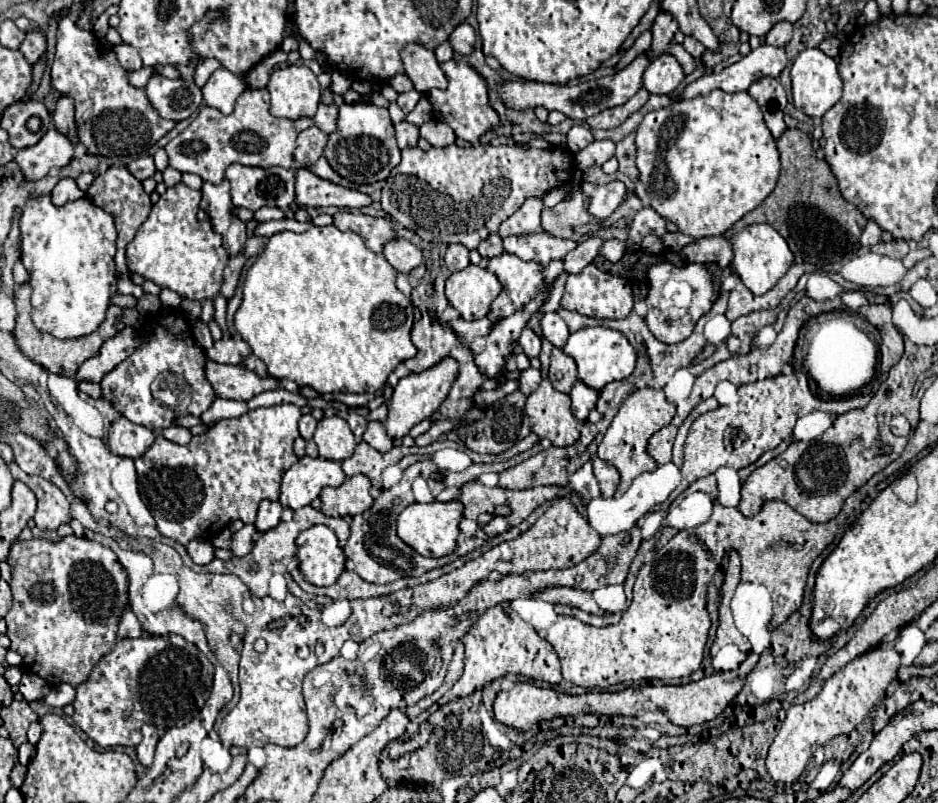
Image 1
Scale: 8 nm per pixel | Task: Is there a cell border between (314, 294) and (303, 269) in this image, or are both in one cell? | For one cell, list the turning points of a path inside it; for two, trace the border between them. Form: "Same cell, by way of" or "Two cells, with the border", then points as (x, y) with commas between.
Same cell, by way of (313, 281)

